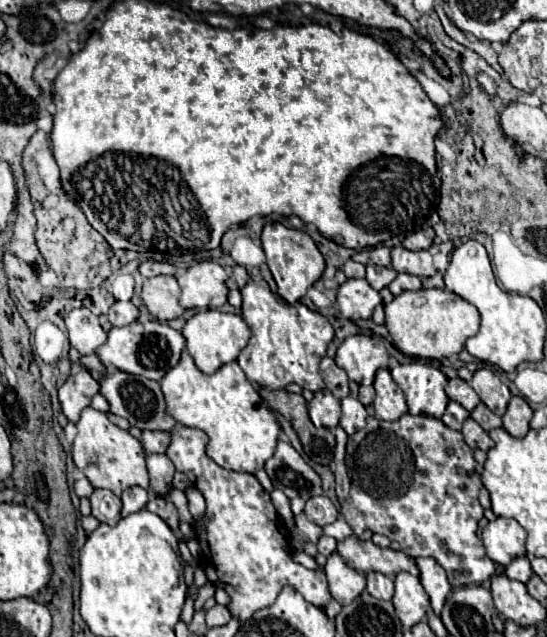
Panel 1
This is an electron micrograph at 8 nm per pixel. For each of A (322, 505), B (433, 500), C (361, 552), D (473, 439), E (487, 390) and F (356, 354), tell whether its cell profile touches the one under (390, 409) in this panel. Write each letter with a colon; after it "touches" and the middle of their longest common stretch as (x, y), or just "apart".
A: apart
B: touches (387, 420)
C: apart
D: apart
E: apart
F: touches (376, 374)

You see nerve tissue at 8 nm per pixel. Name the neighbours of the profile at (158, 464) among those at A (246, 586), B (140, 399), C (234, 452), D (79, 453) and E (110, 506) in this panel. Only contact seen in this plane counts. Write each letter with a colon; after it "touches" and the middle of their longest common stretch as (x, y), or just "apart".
A: touches (170, 461)
B: apart
C: apart
D: touches (147, 472)
E: apart

